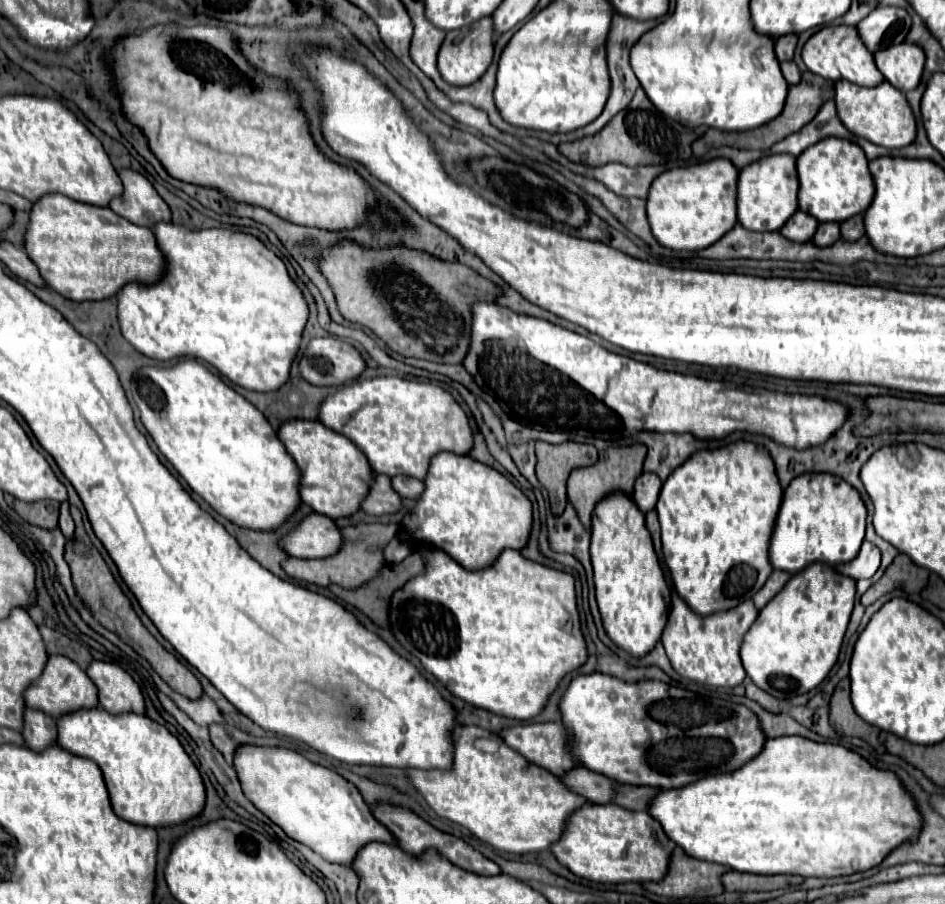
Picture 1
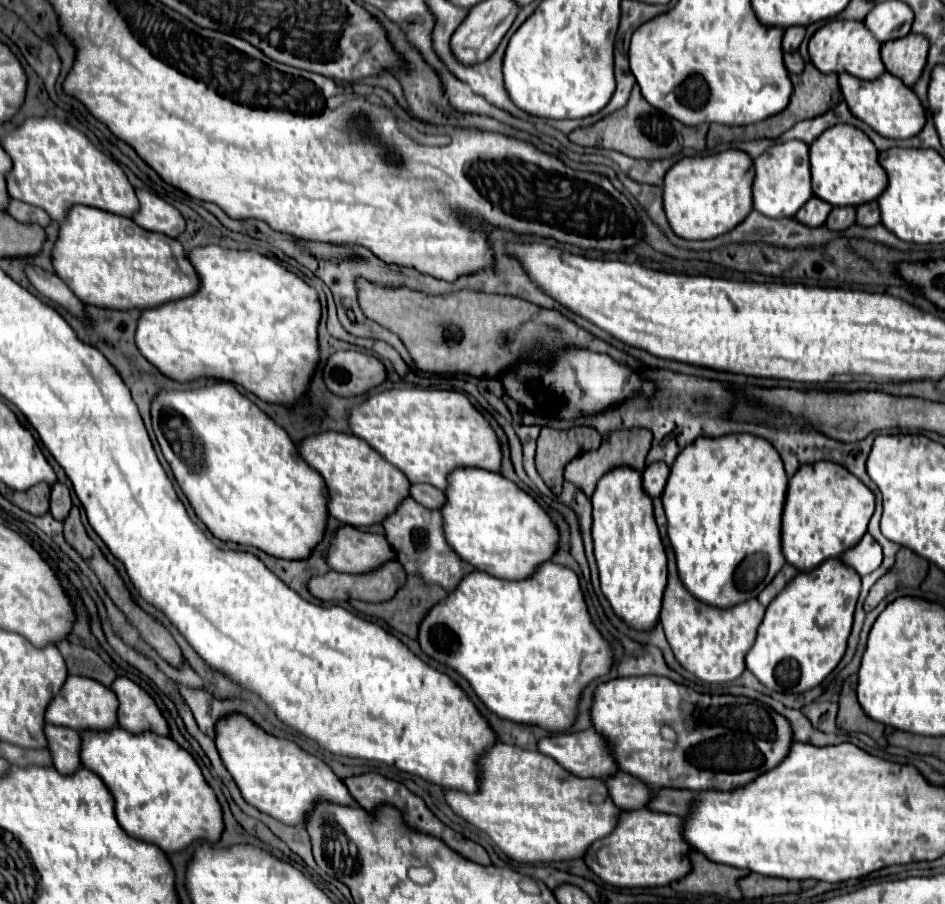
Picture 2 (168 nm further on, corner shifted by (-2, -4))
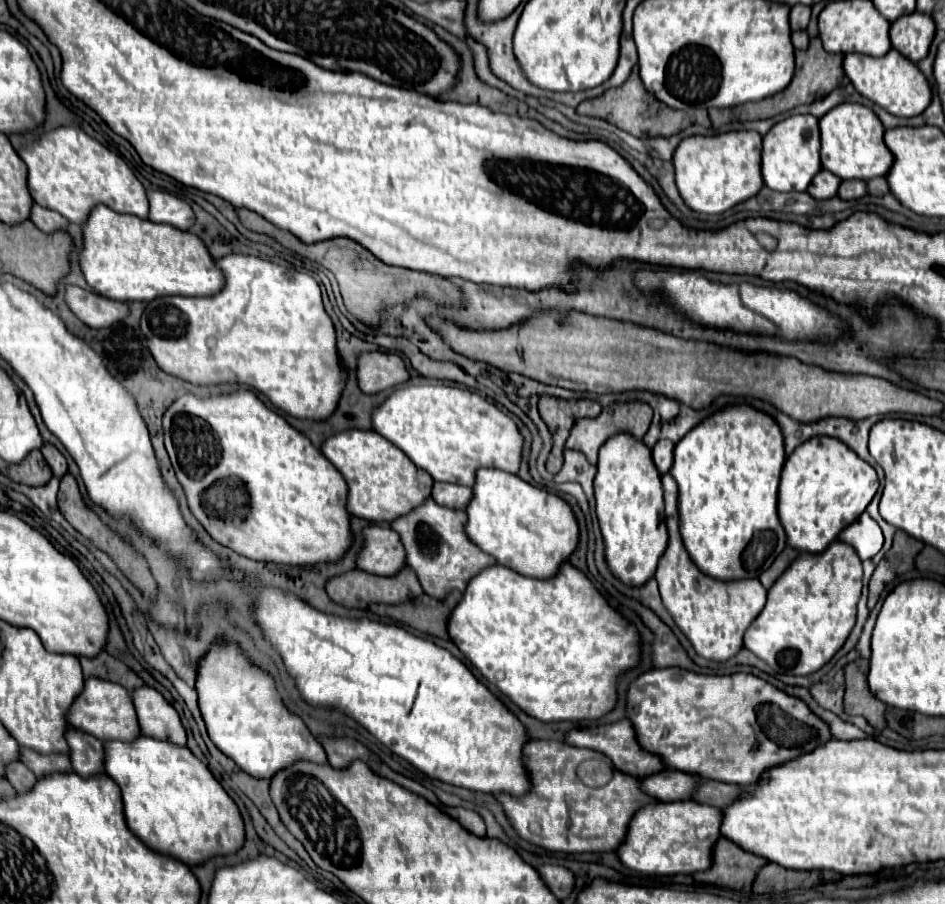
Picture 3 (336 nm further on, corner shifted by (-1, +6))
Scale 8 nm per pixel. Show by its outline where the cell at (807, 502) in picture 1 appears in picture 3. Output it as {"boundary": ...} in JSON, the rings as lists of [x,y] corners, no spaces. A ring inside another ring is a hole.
{"boundary":[[[810,438],[788,456],[778,496],[780,522],[788,534],[788,544],[804,552],[822,552],[838,534],[858,518],[878,490],[876,470],[858,458],[854,450],[842,446],[838,438]]]}

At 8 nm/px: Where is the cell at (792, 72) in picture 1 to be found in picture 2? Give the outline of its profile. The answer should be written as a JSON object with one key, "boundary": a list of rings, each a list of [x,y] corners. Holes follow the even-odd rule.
{"boundary":[[[787,52],[783,56],[783,60],[785,60],[785,68],[791,74],[801,74],[803,72],[803,58],[799,56],[799,52]]]}

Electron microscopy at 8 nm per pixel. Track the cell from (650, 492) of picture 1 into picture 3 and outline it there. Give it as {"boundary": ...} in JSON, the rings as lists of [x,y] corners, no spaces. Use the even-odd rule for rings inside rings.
{"boundary":[[[658,442],[652,448],[652,456],[654,456],[654,464],[660,470],[660,474],[666,474],[666,470],[670,470],[672,462],[674,462],[674,444],[672,442]]]}

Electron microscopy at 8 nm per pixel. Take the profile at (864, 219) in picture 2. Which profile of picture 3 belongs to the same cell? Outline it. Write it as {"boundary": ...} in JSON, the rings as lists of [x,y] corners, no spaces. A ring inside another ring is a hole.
{"boundary":[[[878,176],[878,178],[872,178],[868,180],[868,192],[874,194],[874,196],[884,196],[890,188],[886,186],[886,178],[884,176]]]}

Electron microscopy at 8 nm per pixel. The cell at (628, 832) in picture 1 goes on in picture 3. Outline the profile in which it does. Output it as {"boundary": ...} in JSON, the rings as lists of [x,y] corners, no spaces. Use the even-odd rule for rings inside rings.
{"boundary":[[[694,800],[648,804],[632,818],[628,828],[628,840],[618,848],[618,856],[628,868],[644,874],[672,876],[708,870],[712,866],[714,842],[722,836],[720,824],[720,808]]]}

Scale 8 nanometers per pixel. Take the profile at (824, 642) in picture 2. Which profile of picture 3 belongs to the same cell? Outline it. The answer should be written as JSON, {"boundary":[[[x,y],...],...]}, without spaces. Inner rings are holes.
{"boundary":[[[836,540],[822,554],[802,552],[768,590],[768,602],[748,626],[744,646],[778,674],[812,674],[842,648],[852,632],[860,590],[862,562],[854,548]]]}

